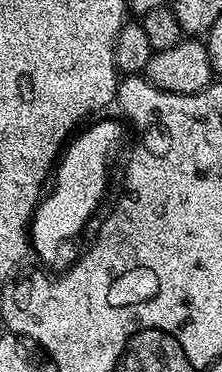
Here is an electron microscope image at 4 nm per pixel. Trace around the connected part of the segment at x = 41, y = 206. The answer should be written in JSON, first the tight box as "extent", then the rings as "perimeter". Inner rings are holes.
{"extent":[28,120,123,270],"perimeter":[[[100,120],[88,127],[82,134],[77,133],[65,147],[59,162],[57,163],[50,194],[47,193],[39,201],[38,207],[34,211],[31,225],[28,229],[28,238],[31,249],[38,254],[39,258],[46,264],[58,268],[54,270],[65,270],[70,267],[71,259],[65,257],[69,254],[72,241],[84,228],[86,222],[97,208],[106,188],[108,180],[108,164],[114,148],[114,144],[122,136],[123,125],[114,120]]]}

